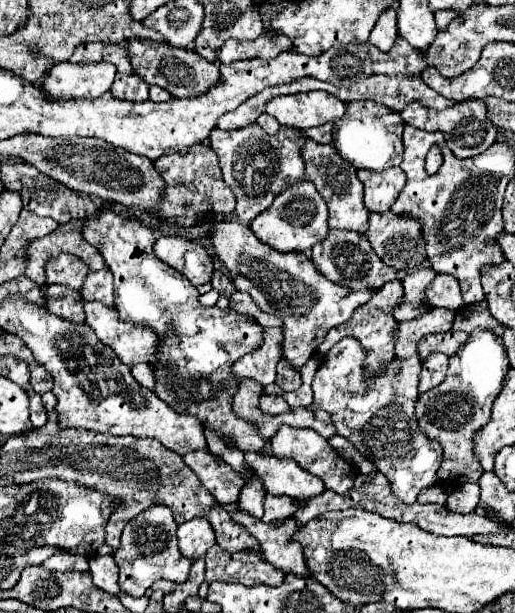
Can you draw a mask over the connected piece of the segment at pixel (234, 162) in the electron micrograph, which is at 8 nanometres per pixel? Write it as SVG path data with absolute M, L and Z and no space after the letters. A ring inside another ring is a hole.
M251 124L237 130L215 128L209 136L209 142L219 154L223 180L235 194L235 214L241 222L251 222L259 212L271 206L275 196L279 196L287 186L301 178L299 170L303 170L303 160L299 156L299 148L303 144L303 136L299 128L295 130L287 126L275 136L265 134L259 124Z

